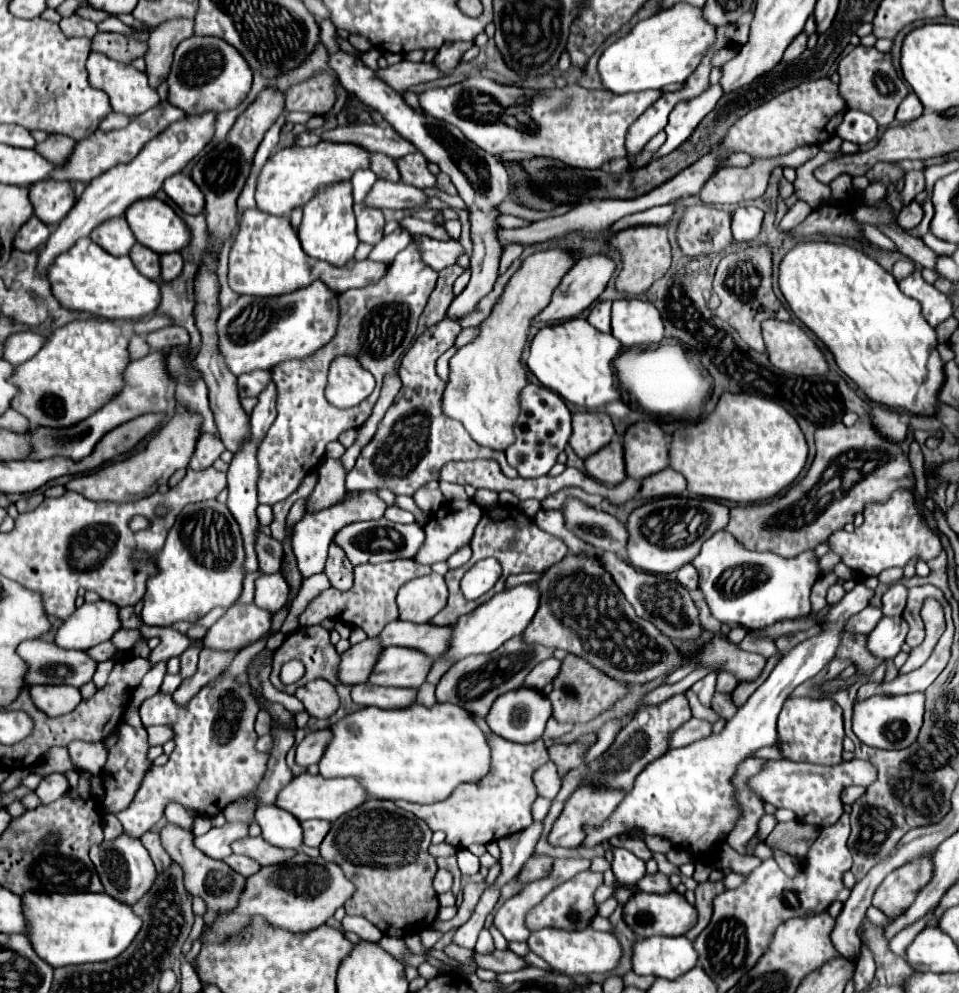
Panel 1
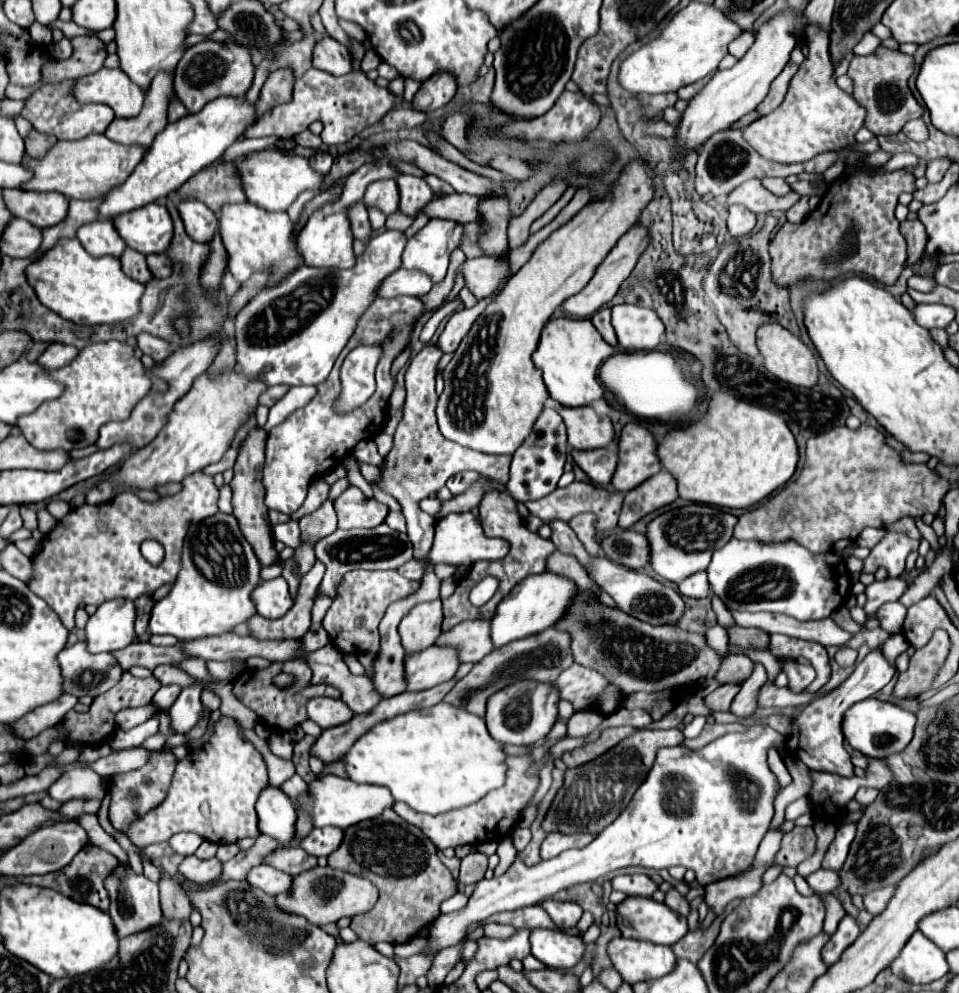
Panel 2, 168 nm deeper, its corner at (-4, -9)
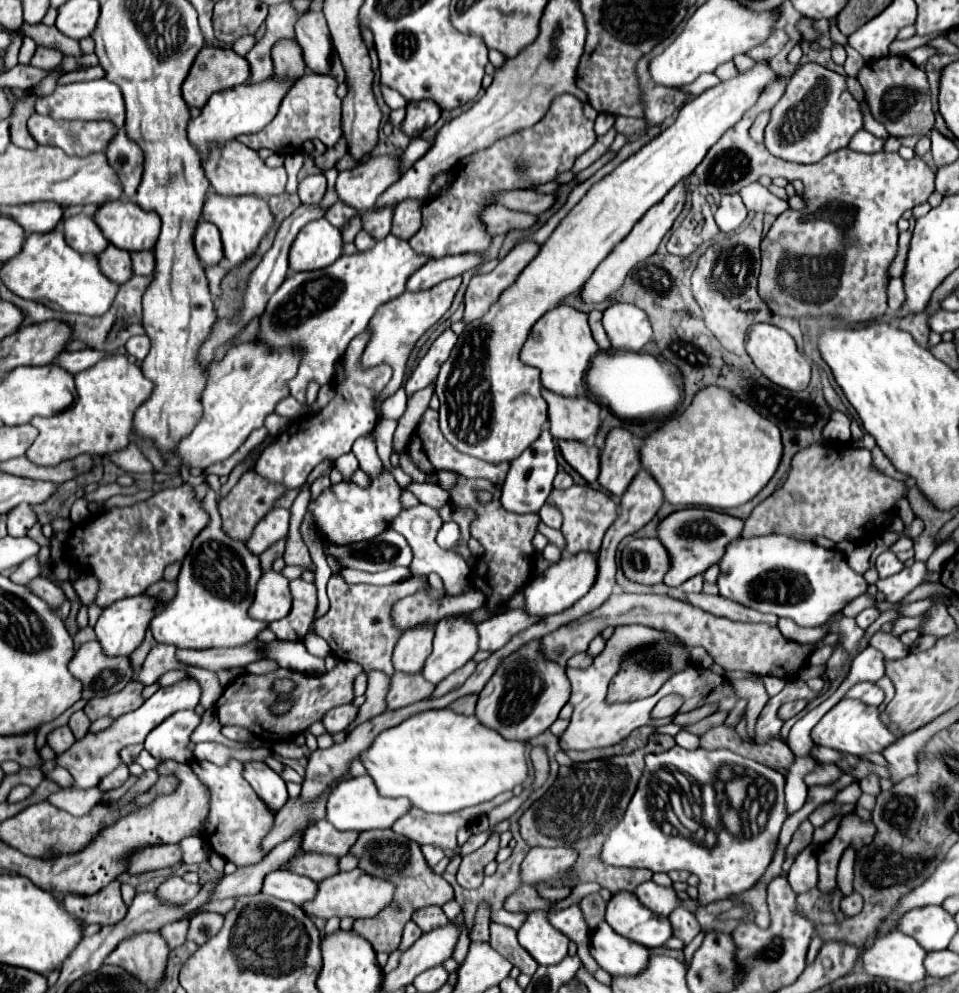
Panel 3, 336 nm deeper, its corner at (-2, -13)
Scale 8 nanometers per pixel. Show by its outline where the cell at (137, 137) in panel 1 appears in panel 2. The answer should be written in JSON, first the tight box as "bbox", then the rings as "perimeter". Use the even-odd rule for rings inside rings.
{"bbox":[24,134,146,198],"perimeter":[[[90,134],[78,142],[58,142],[42,162],[34,162],[34,158],[26,156],[24,166],[34,170],[34,178],[24,186],[24,190],[38,190],[38,192],[60,192],[68,198],[102,198],[110,186],[124,182],[134,166],[142,160],[146,148],[140,144],[118,144],[108,140],[104,134]]]}

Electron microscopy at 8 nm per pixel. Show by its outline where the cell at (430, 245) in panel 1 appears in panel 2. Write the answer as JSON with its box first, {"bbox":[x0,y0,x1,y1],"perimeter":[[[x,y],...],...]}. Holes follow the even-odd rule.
{"bbox":[460,258,508,300],"perimeter":[[[466,258],[460,266],[460,272],[464,274],[466,286],[472,290],[472,294],[480,300],[490,296],[500,282],[508,276],[508,258],[496,260],[496,258]]]}

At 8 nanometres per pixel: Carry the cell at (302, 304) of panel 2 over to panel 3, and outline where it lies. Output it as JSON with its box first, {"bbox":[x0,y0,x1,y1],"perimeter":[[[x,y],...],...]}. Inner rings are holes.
{"bbox":[256,234,428,404],"perimeter":[[[390,234],[382,242],[376,242],[376,246],[364,254],[340,256],[334,264],[330,264],[324,270],[296,272],[284,280],[284,284],[268,300],[268,306],[264,310],[262,324],[260,324],[260,334],[256,340],[270,344],[274,350],[280,350],[284,346],[300,346],[304,350],[304,358],[302,358],[298,376],[288,384],[292,396],[300,404],[306,404],[306,384],[310,380],[316,380],[320,386],[332,382],[334,362],[344,356],[350,340],[366,330],[366,326],[378,306],[394,300],[396,296],[400,296],[404,292],[404,286],[406,286],[410,274],[414,274],[426,262],[428,262],[426,254],[418,254],[416,250],[410,248],[410,244],[406,240],[394,238]]]}

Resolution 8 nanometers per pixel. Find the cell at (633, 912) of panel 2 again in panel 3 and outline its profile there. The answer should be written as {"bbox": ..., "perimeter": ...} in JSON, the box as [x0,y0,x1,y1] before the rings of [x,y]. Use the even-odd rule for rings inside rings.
{"bbox":[606,892,672,948],"perimeter":[[[616,892],[610,898],[606,906],[606,922],[620,936],[630,938],[646,948],[664,946],[672,936],[670,922],[652,914],[632,892]]]}

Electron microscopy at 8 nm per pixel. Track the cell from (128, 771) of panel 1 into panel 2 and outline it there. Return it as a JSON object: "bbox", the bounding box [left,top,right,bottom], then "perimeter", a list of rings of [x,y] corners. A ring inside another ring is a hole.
{"bbox":[108,750,176,830],"perimeter":[[[150,750],[150,758],[148,762],[138,768],[138,770],[130,770],[130,772],[122,772],[122,774],[114,774],[108,780],[108,792],[110,792],[110,822],[122,830],[122,826],[126,826],[126,822],[132,822],[132,818],[138,818],[138,814],[146,814],[146,810],[152,810],[154,806],[158,806],[158,802],[166,796],[166,790],[170,786],[170,778],[174,774],[174,766],[176,766],[176,758],[172,752],[162,752],[162,750]]]}

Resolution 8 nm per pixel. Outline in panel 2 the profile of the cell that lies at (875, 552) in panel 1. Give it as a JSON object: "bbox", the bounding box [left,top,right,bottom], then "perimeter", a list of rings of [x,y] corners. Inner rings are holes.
{"bbox":[864,530,918,578],"perimeter":[[[888,530],[864,560],[864,572],[874,574],[878,568],[886,568],[890,578],[898,578],[904,572],[906,556],[914,550],[918,550],[918,540],[908,538],[904,532]]]}

